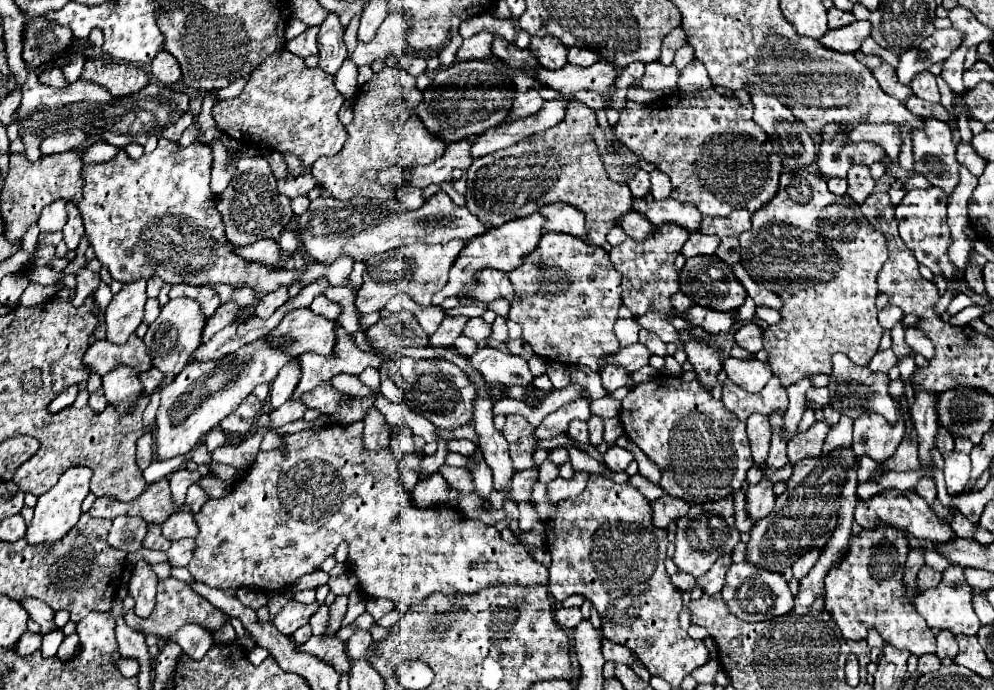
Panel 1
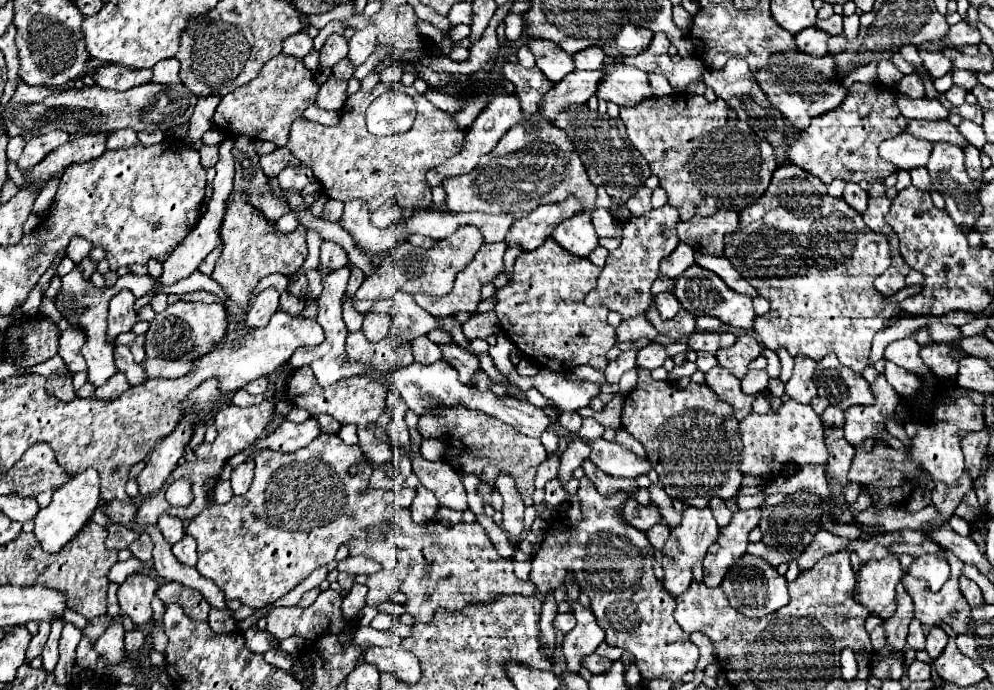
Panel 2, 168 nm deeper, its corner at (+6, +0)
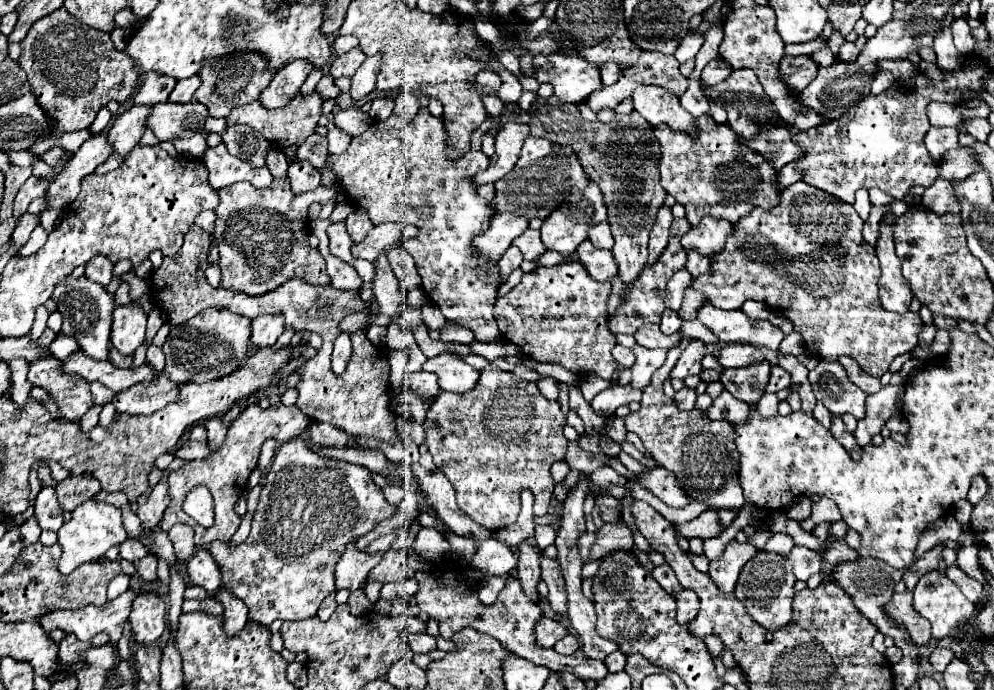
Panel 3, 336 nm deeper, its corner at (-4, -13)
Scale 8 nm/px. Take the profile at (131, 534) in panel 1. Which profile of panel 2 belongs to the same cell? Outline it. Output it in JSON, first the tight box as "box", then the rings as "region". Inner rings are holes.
{"box":[106,523,140,551],"region":[[[112,523],[112,525],[108,527],[106,547],[108,547],[108,549],[116,549],[116,551],[120,551],[120,549],[126,549],[126,547],[128,547],[132,541],[136,541],[138,537],[140,537],[138,533],[126,529],[124,525],[116,525],[116,523]]]}

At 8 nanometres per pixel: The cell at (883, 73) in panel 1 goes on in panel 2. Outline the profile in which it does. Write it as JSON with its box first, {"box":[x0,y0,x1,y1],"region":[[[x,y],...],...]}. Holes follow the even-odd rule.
{"box":[898,93,948,121],"region":[[[898,93],[898,109],[906,119],[926,119],[926,121],[940,121],[948,119],[948,109],[940,105],[938,99],[912,99]]]}

